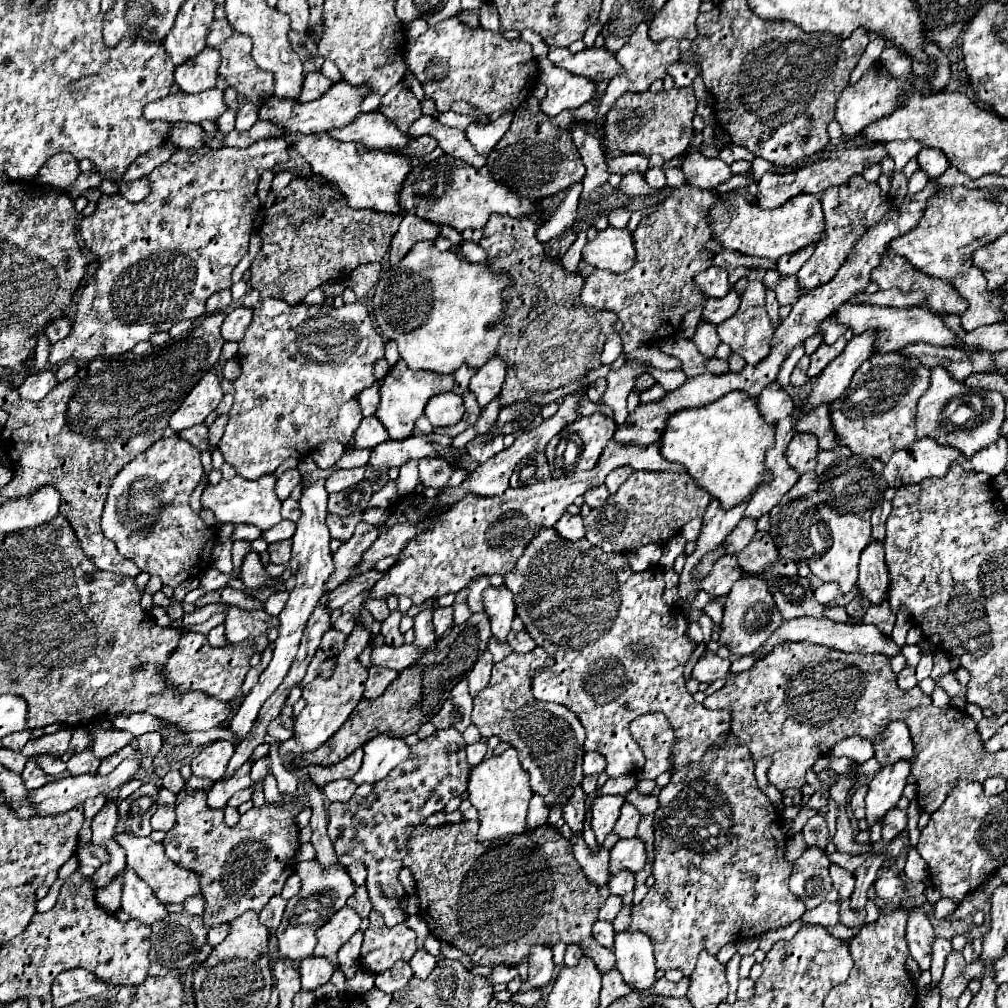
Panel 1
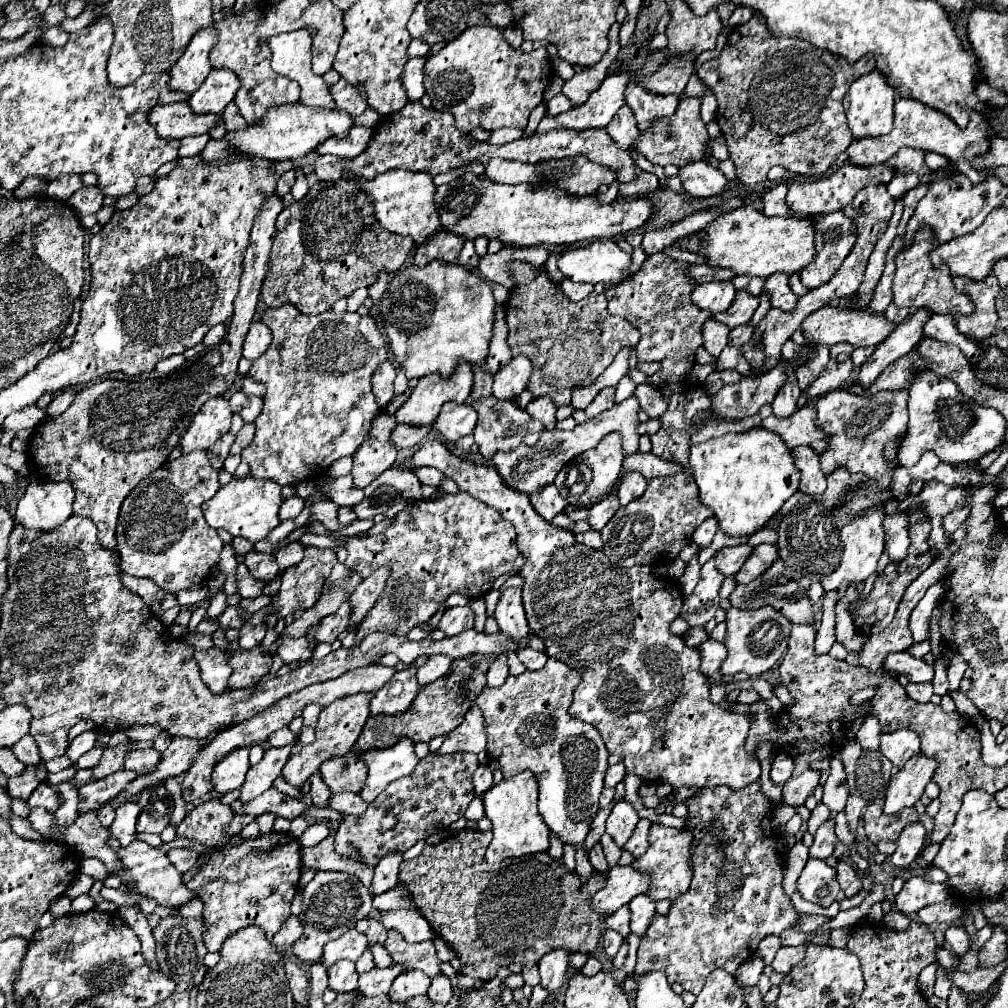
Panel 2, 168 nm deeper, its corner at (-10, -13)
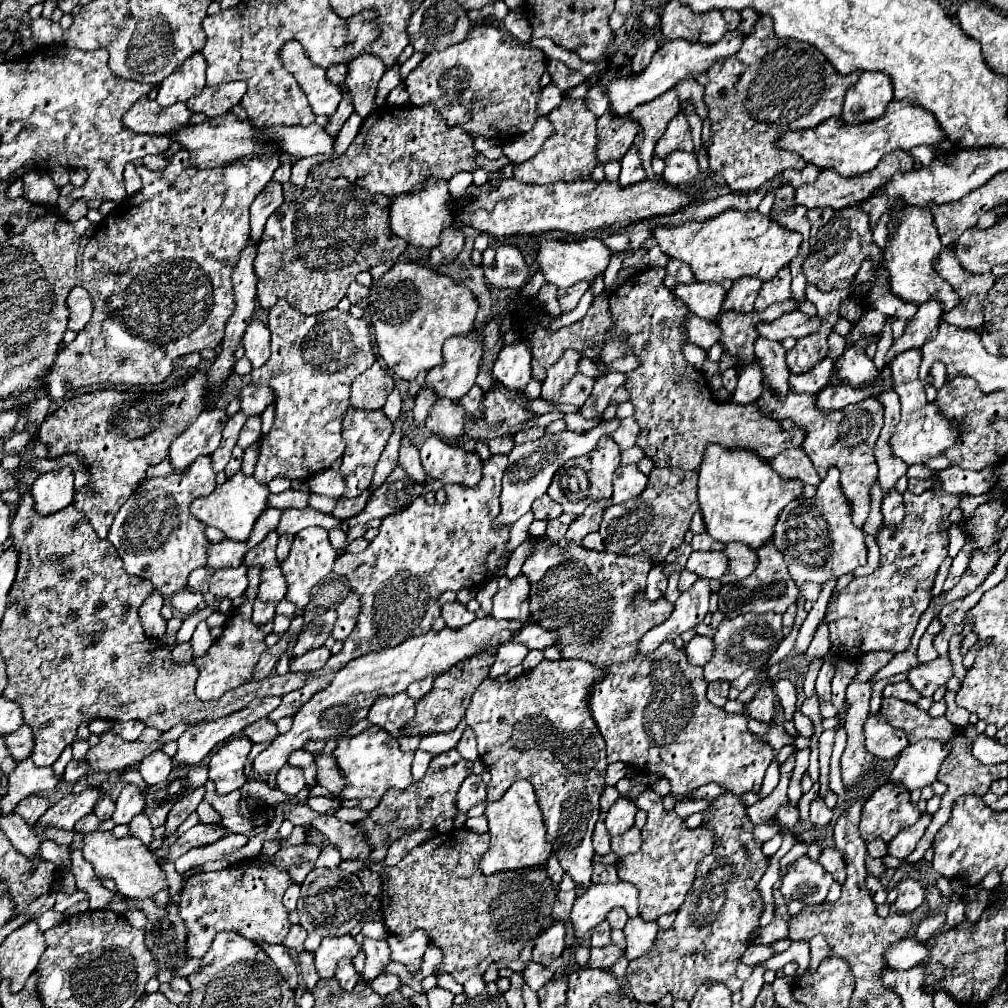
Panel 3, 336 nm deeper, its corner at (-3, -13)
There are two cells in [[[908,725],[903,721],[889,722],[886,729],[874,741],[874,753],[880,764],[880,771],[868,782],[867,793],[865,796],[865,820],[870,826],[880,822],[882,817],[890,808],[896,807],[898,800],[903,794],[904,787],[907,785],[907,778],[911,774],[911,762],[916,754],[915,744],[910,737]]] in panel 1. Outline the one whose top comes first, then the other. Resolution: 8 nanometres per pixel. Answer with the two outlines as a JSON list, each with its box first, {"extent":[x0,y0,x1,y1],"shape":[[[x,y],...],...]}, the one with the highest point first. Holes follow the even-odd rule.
[{"extent":[874,721,916,767],"shape":[[[903,721],[889,722],[886,729],[874,741],[874,753],[880,767],[888,766],[899,761],[912,762],[915,758],[916,748],[910,737],[908,725]]]},{"extent":[865,761,911,826],"shape":[[[899,761],[883,766],[868,782],[865,796],[865,820],[870,826],[880,822],[890,808],[896,807],[911,774],[911,762]]]}]

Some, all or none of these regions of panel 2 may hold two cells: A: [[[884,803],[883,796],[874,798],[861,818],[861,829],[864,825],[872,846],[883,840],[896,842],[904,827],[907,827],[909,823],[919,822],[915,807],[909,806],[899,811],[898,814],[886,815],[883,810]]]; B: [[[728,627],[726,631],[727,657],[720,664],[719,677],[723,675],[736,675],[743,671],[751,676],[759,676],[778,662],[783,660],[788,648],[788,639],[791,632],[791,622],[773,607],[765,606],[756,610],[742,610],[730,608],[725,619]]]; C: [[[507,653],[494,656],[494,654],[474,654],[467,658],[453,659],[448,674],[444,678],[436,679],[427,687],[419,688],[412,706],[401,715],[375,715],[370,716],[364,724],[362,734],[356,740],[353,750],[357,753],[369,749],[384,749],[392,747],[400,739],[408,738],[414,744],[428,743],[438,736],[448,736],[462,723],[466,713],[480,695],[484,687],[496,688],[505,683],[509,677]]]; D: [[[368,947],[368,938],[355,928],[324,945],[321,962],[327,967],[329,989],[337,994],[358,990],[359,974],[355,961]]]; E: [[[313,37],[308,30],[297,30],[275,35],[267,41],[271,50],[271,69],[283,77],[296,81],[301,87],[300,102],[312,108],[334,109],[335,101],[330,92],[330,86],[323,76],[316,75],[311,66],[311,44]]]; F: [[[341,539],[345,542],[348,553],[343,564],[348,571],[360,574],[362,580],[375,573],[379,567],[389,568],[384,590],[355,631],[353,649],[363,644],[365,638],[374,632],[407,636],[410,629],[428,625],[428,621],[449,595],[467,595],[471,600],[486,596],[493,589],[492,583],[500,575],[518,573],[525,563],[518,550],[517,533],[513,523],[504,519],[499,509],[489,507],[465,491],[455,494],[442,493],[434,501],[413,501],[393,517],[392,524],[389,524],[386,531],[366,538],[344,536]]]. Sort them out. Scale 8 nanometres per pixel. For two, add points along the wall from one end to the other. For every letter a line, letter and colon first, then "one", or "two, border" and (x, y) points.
A: one
B: one
C: two, border (496, 656), (489, 665), (485, 675), (487, 685)
D: two, border (354, 962), (348, 959), (341, 959), (327, 968)
E: one
F: one

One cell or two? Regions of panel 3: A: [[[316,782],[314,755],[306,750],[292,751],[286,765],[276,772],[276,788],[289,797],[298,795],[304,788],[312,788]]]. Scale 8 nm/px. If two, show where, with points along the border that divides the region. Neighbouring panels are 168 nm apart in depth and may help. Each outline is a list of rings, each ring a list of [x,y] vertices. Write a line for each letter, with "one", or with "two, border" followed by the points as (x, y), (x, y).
A: two, border (287, 762), (298, 766), (303, 771), (306, 787)

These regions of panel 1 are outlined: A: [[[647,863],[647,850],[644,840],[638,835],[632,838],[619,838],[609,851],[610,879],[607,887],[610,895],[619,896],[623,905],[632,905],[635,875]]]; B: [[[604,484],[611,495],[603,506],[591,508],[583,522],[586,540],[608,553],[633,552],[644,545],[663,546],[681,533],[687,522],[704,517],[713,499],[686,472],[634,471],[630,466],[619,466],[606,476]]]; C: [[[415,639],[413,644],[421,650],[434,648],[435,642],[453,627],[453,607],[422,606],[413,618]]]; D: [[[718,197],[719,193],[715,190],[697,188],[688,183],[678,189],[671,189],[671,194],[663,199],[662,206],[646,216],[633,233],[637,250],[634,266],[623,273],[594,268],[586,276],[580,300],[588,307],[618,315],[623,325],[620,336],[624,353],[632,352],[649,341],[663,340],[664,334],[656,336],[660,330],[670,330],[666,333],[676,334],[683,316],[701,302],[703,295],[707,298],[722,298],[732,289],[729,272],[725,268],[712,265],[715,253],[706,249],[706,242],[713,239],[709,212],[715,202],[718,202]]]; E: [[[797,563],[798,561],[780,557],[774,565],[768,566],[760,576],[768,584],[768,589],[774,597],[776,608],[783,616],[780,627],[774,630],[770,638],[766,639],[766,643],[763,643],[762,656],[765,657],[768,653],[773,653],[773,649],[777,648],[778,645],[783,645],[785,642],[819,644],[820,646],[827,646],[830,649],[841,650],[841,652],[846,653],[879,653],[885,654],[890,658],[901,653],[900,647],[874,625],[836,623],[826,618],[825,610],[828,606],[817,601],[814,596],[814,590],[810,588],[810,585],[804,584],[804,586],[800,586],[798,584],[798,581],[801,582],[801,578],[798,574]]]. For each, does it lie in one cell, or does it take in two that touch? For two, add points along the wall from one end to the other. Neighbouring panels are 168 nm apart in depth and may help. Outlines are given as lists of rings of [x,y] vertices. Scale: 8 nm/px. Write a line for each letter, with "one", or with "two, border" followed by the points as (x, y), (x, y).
A: two, border (611, 874), (616, 870), (629, 869), (634, 875)
B: two, border (635, 471), (622, 483), (611, 494)
C: two, border (434, 607), (431, 622), (437, 638)
D: two, border (711, 265), (699, 271), (693, 277), (693, 281), (703, 294)
E: two, border (825, 617), (816, 618), (809, 615), (801, 615), (783, 620)

